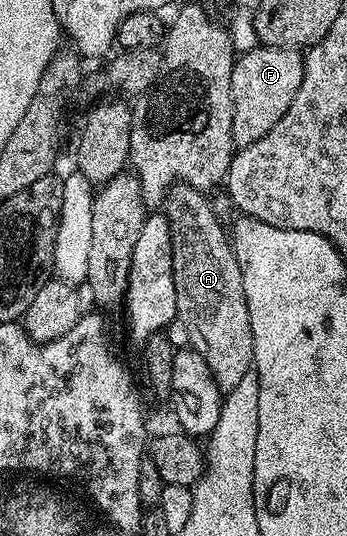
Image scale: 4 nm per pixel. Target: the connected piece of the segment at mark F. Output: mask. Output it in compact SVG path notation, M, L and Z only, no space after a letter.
M254 46L240 55L233 66L231 93L233 94L233 138L239 148L265 138L277 122L293 106L293 98L301 86L304 53L298 48L268 48Z

